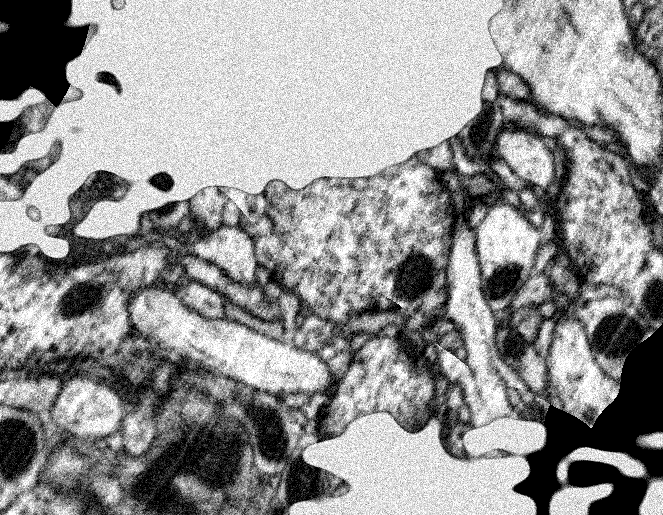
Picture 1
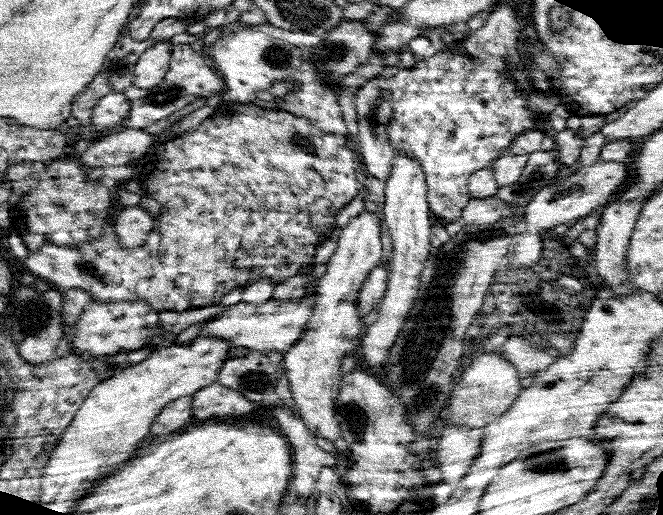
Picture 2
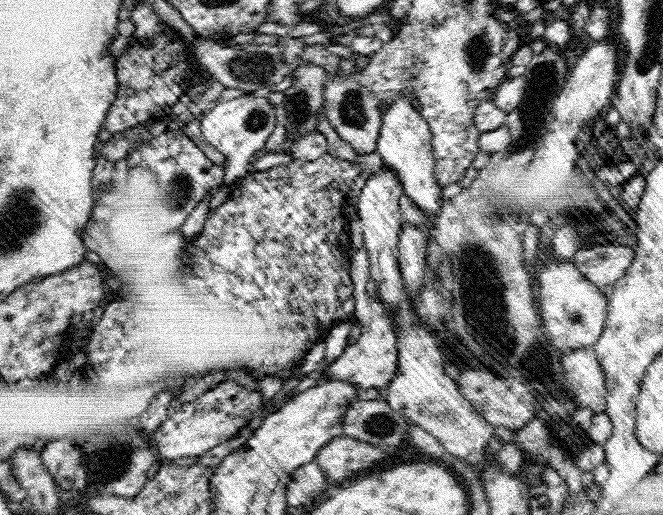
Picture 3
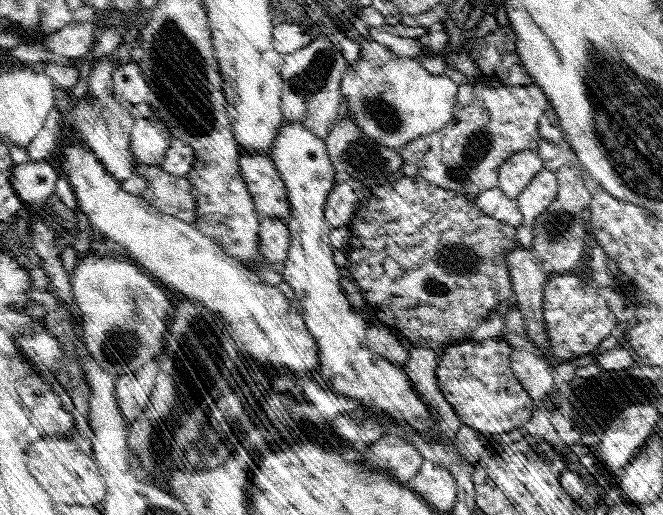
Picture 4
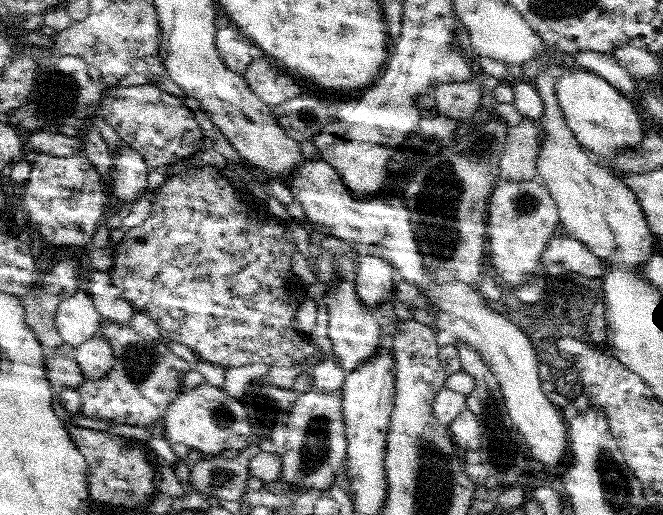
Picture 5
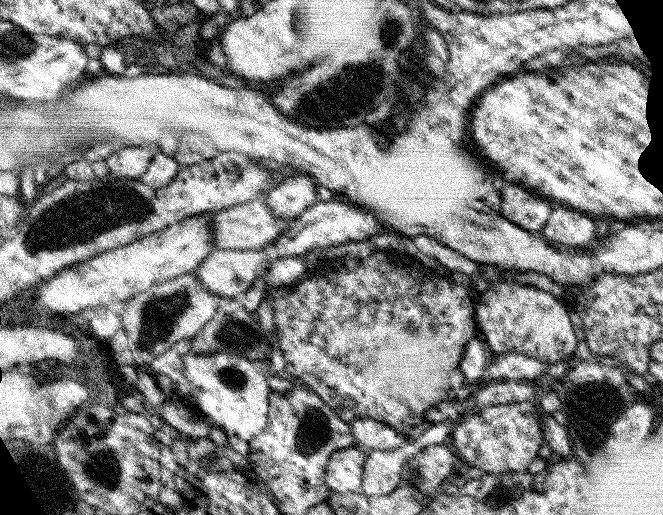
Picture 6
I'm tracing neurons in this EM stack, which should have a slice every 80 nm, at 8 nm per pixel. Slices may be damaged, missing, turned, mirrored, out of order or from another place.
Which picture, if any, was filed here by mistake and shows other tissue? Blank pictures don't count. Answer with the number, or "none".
none

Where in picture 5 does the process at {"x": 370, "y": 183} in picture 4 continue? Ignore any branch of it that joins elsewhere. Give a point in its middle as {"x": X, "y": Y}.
{"x": 267, "y": 406}

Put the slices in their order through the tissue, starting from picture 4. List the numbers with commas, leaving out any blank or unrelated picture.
4, 6, 5, 3, 2, 1

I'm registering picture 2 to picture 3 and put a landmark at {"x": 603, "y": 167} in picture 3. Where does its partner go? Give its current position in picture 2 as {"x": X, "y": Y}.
{"x": 564, "y": 271}

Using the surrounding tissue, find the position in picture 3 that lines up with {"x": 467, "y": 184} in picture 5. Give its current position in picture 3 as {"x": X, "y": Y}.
{"x": 522, "y": 345}

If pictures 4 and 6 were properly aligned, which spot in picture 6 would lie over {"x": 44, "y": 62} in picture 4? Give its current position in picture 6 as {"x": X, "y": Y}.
{"x": 17, "y": 112}

